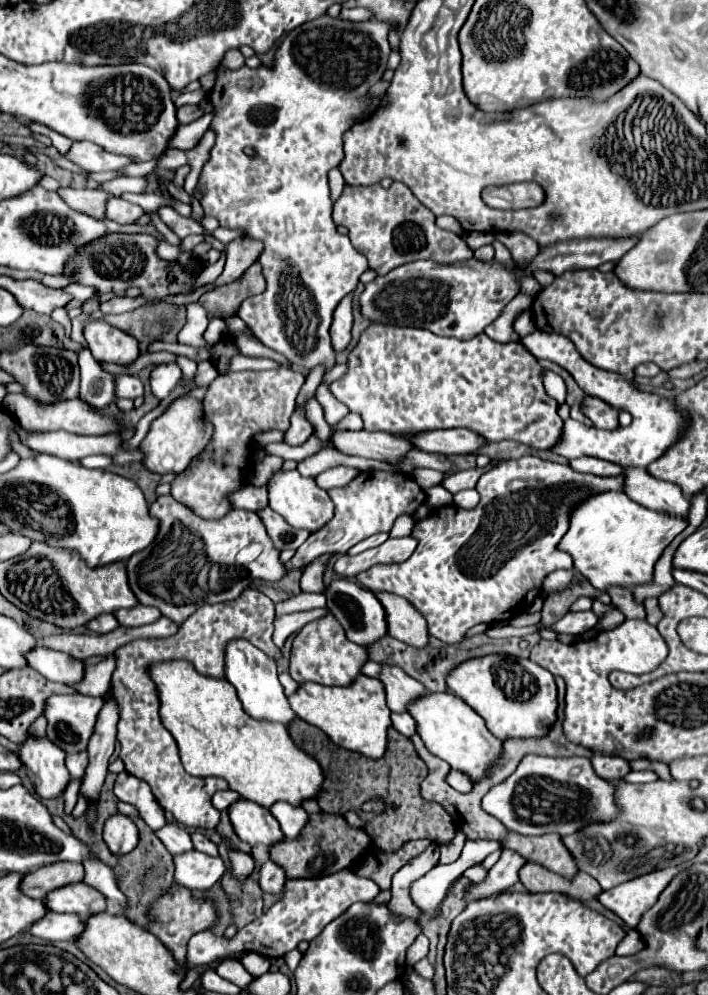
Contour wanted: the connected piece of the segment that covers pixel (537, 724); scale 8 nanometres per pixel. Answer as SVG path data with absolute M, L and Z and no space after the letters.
M485 655L463 661L447 675L447 687L473 707L497 739L507 737L543 737L557 719L555 677L523 657Z

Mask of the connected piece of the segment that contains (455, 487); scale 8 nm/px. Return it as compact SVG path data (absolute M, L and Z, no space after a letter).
M493 459L493 461L491 461L487 467L483 467L483 469L475 467L475 469L467 469L467 471L457 471L457 473L445 477L445 479L441 481L441 485L443 485L449 493L459 493L459 491L463 491L463 489L475 489L477 479L479 479L487 469L491 469L493 463L499 463L499 461L503 461L503 459Z

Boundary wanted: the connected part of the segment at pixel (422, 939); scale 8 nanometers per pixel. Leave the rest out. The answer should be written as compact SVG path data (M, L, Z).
M419 935L407 949L407 965L415 965L419 959L427 957L427 953L429 953L429 939L425 935Z

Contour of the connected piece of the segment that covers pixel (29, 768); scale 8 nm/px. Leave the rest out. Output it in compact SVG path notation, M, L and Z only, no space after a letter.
M29 735L19 749L19 759L41 799L57 799L63 795L71 775L65 767L65 753L57 745L51 745L47 737L35 739Z

